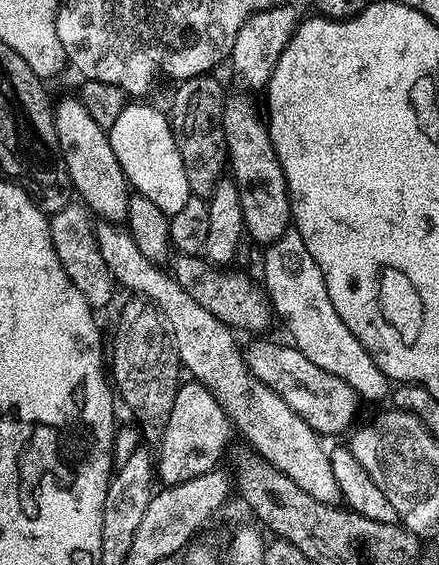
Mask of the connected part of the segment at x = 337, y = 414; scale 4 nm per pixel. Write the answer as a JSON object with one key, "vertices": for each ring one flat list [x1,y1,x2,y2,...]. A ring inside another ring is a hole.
{"vertices":[[260,340,246,348,246,363,263,384,270,386,270,390,321,437,329,438,346,431,356,416,356,407,362,403,361,397,349,384,342,382,342,378,322,370,322,366,314,366,314,362,310,362,310,358,291,343]]}

